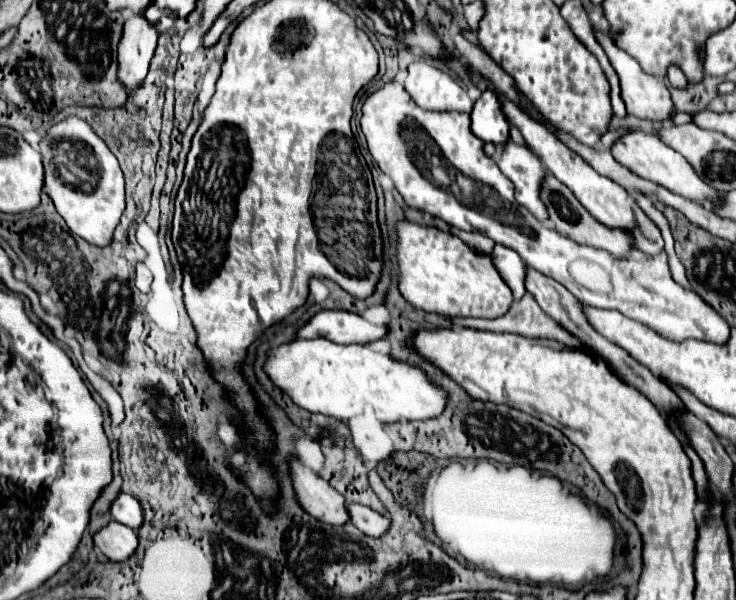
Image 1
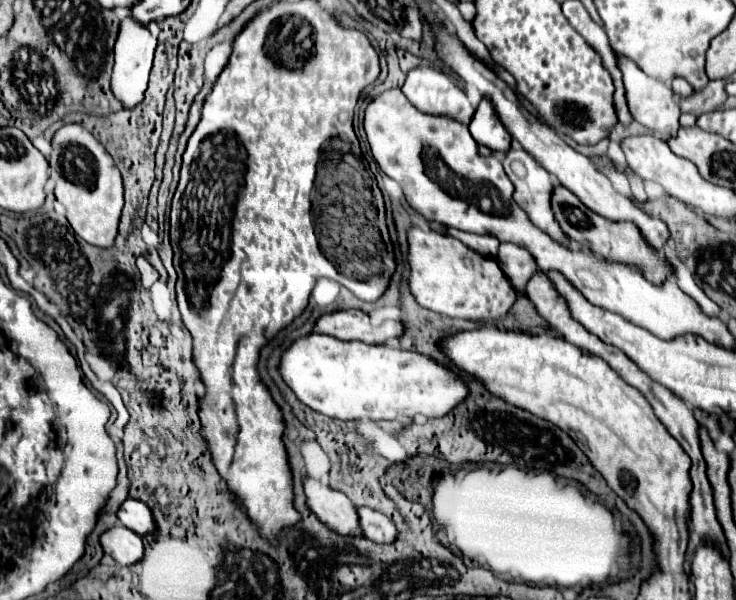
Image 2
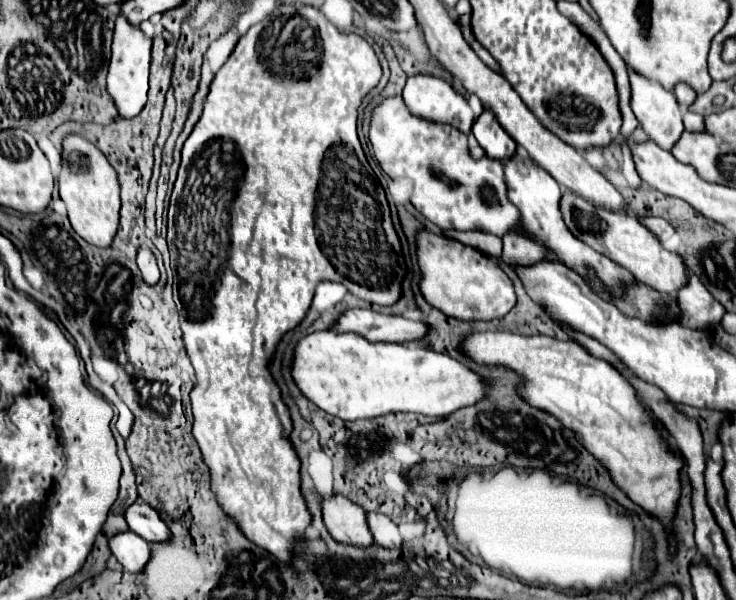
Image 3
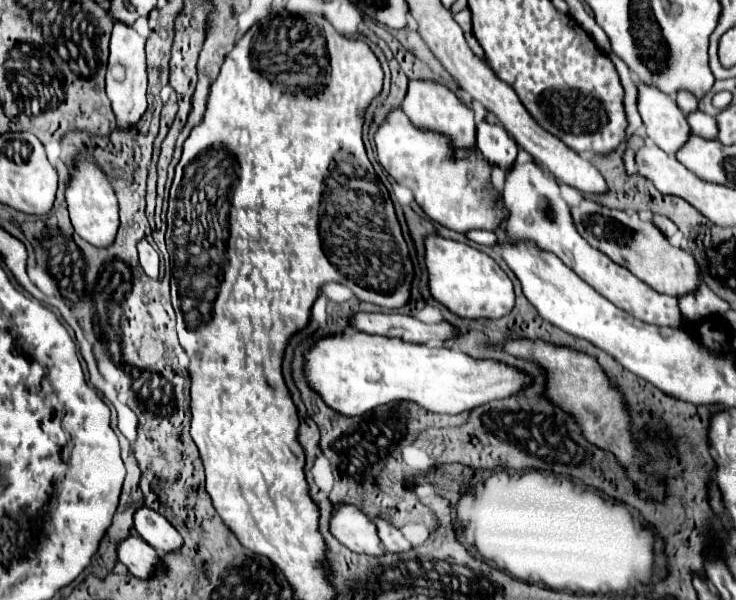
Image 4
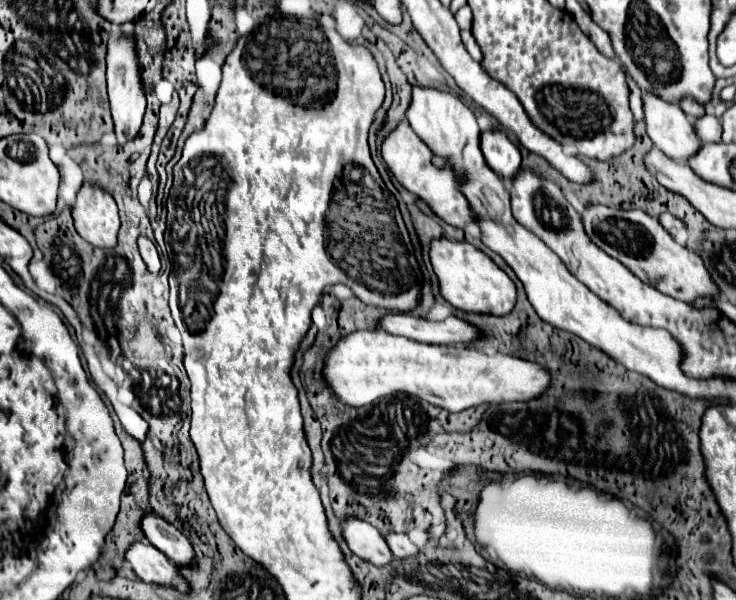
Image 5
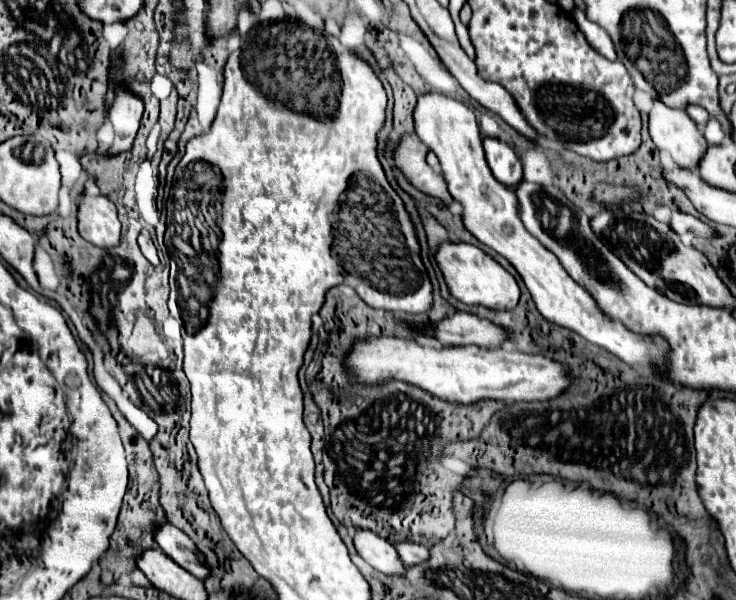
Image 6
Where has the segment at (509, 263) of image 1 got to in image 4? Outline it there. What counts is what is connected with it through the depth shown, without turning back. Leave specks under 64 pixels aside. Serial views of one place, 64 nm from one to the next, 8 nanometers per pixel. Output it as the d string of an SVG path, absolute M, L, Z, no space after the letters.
M514 162L512 168L506 172L504 190L502 190L504 202L508 204L508 210L512 212L512 218L508 218L506 224L506 240L510 244L518 242L534 242L540 250L556 254L568 268L572 268L584 282L588 282L596 292L600 292L604 298L608 298L618 308L626 310L628 314L636 316L638 320L646 324L656 326L686 326L678 308L678 300L674 296L658 294L656 290L648 288L638 280L632 272L612 262L608 256L604 256L600 250L590 248L590 244L576 232L570 208L562 200L558 184L554 178L550 178L540 166L534 162Z

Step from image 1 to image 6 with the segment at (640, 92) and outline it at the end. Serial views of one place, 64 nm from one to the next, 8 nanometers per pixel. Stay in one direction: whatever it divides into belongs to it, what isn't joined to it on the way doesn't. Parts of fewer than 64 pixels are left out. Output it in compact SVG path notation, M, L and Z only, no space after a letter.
M654 100L654 106L648 114L648 132L650 132L652 142L660 150L662 165L670 169L696 166L696 160L700 160L700 156L704 154L704 148L708 148L702 132L696 128L690 116L682 108L668 108L660 100Z

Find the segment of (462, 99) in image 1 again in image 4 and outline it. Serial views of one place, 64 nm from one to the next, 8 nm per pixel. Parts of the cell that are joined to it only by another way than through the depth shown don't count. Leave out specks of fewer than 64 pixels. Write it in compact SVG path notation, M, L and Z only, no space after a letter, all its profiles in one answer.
M410 80L406 98L402 102L402 110L418 128L446 132L446 136L452 140L452 146L456 150L476 146L476 140L474 140L476 138L476 124L474 124L472 110L450 88L446 88L440 82L434 82L434 80Z

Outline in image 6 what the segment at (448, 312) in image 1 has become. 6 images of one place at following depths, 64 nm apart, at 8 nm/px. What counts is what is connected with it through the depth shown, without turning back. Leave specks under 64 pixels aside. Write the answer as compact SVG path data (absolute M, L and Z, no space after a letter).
M444 242L436 250L436 264L444 276L444 282L450 290L450 294L468 304L468 306L484 306L492 310L512 310L518 304L520 288L512 274L508 274L494 258L490 258L486 252L472 244L464 242Z

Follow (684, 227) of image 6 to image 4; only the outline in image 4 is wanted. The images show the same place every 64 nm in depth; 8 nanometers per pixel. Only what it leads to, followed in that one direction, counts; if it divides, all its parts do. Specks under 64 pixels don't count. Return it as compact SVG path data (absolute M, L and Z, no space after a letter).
M654 216L652 218L652 222L654 222L654 226L666 236L666 238L670 238L672 234L676 234L678 232L678 228L672 224L672 220L668 220L666 216Z

